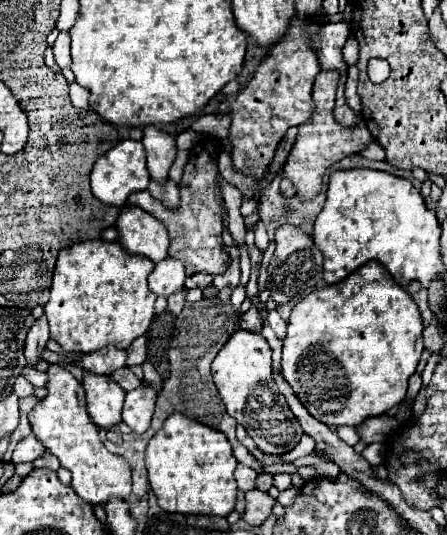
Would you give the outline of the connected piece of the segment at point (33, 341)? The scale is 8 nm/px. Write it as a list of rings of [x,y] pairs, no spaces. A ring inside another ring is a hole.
[[[45,314],[41,318],[37,318],[33,322],[33,326],[29,328],[27,334],[27,344],[25,344],[25,358],[27,358],[27,366],[35,366],[39,358],[39,354],[45,350],[45,344],[49,340],[49,326],[47,326],[47,318]]]

